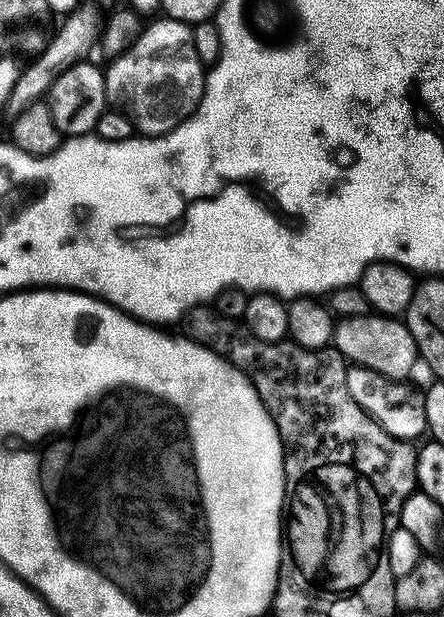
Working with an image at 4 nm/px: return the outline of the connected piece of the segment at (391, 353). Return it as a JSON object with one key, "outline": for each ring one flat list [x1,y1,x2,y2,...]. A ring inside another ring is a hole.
{"outline":[[369,314,366,316,345,316,335,321,331,343,337,352,344,355,345,361,353,365,369,368,378,374,397,382,408,378,412,367,418,364,416,343,403,319]]}

